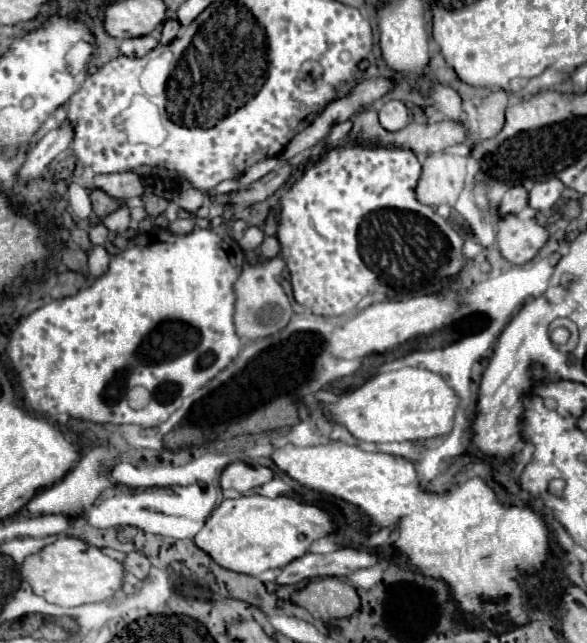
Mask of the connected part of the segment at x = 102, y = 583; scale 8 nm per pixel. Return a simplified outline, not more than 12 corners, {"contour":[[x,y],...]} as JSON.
{"contour":[[80,538],[24,560],[22,580],[58,606],[106,602],[124,568]]}

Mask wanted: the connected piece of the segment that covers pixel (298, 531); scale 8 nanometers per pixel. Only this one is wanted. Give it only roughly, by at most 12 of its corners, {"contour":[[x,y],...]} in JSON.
{"contour":[[292,498],[222,500],[194,544],[258,576],[334,530]]}

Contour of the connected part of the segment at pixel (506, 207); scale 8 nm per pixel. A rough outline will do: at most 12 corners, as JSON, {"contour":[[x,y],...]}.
{"contour":[[512,186],[500,200],[496,216],[522,212],[526,202],[524,186]]}

